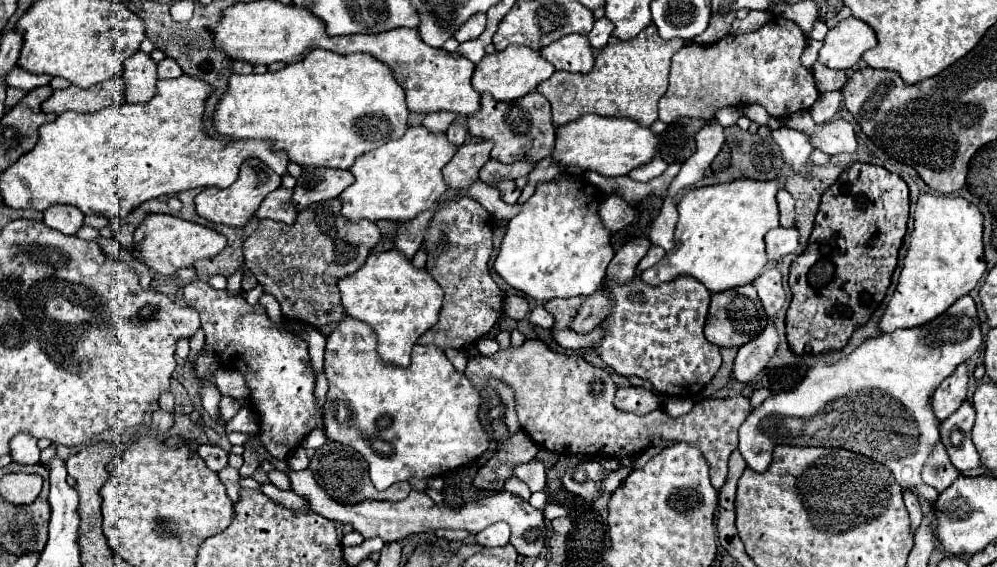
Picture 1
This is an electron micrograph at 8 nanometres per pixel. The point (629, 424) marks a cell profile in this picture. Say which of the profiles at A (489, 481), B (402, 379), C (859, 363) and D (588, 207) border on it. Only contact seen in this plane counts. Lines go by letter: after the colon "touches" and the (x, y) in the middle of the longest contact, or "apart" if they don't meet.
A: touches (530, 437)
B: touches (473, 383)
C: touches (740, 426)
D: apart

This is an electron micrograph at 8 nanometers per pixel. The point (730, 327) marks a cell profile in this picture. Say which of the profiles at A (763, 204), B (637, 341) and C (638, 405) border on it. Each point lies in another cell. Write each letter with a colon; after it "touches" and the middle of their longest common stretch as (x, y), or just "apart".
A: touches (732, 288)
B: touches (705, 323)
C: apart

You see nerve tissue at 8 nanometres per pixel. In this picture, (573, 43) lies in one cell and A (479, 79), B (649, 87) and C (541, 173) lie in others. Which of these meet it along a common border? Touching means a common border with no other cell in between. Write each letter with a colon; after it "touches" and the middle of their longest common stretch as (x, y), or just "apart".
A: touches (547, 60)
B: touches (580, 72)
C: apart

